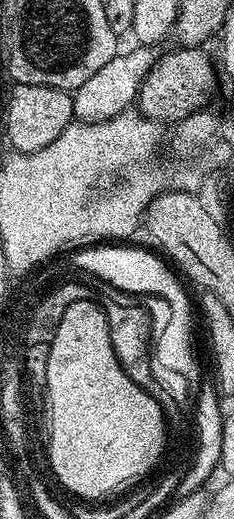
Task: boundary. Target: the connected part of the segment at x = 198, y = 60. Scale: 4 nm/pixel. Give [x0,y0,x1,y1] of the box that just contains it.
[138,47,217,123]

